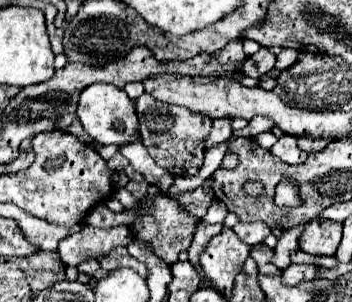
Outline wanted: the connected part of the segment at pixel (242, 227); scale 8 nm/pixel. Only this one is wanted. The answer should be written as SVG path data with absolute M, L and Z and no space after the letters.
M238 222L232 229L243 242L251 246L262 242L271 234L271 229L264 222Z

